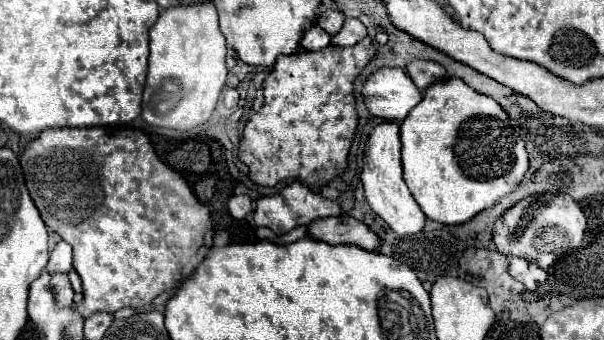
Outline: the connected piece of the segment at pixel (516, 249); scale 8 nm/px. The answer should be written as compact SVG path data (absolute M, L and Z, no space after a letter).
M534 193L520 199L496 219L494 245L500 253L524 257L538 267L548 269L564 251L576 249L586 231L586 217L578 203L566 193Z

